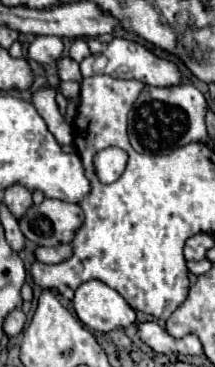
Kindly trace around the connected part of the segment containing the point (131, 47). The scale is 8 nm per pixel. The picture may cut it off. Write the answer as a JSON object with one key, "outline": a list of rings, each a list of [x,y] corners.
{"outline":[[[116,37],[112,43],[108,43],[102,53],[86,57],[80,63],[80,69],[82,69],[82,77],[110,75],[110,77],[116,77],[116,79],[138,79],[144,85],[152,85],[152,87],[176,87],[176,85],[184,83],[184,75],[182,75],[180,67],[174,61],[156,57],[144,45],[140,45],[136,41],[122,39],[122,37]]]}

